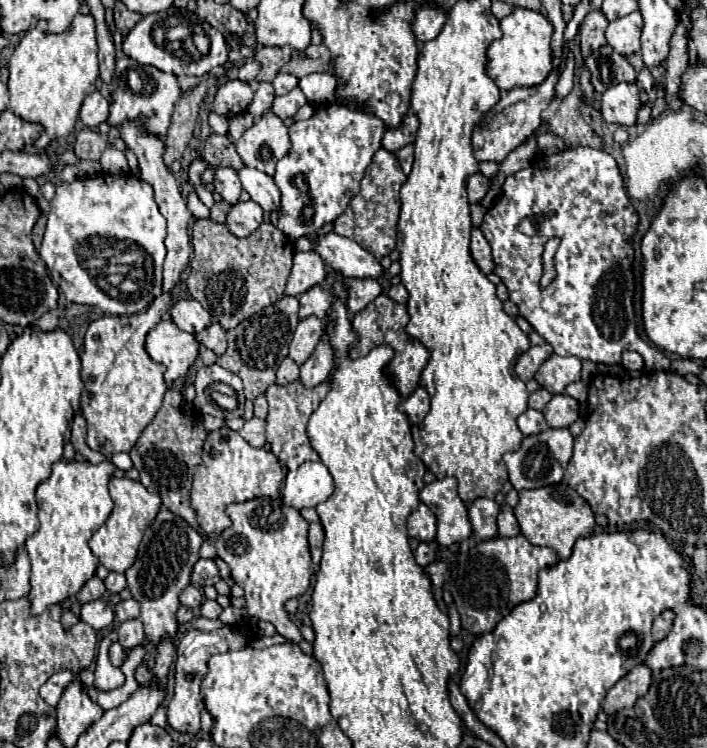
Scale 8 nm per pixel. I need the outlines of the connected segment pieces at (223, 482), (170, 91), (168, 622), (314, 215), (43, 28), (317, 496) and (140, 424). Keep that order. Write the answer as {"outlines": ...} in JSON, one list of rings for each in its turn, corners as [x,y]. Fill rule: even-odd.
{"outlines":[[[[221,426],[209,432],[201,464],[195,466],[193,488],[191,488],[191,504],[199,514],[199,526],[207,534],[221,534],[229,528],[229,516],[225,508],[233,502],[245,502],[257,496],[277,496],[285,472],[277,460],[277,456],[265,448],[249,446],[243,436],[227,426]]],[[[127,56],[117,60],[117,68],[115,68],[115,78],[113,78],[113,104],[109,110],[109,124],[117,128],[117,124],[121,124],[121,120],[125,120],[125,116],[145,116],[145,124],[149,124],[149,128],[153,128],[153,132],[157,132],[157,136],[165,136],[169,122],[171,122],[171,112],[175,102],[181,96],[181,88],[179,82],[173,74],[161,72],[153,66],[143,66]]],[[[161,508],[153,524],[145,530],[135,564],[125,572],[127,588],[141,606],[139,616],[145,624],[147,640],[153,644],[157,644],[161,636],[177,632],[175,612],[179,608],[179,594],[185,586],[189,586],[193,564],[199,560],[201,542],[203,540],[195,528],[167,508]]],[[[341,104],[323,106],[315,110],[315,114],[309,120],[293,122],[289,126],[293,146],[289,154],[277,162],[277,174],[273,176],[281,190],[281,208],[279,212],[269,214],[271,224],[275,228],[281,228],[281,232],[285,232],[285,236],[289,236],[291,240],[297,240],[305,234],[319,232],[323,224],[333,222],[337,216],[341,216],[341,212],[345,212],[345,208],[349,206],[349,200],[359,192],[359,184],[365,176],[367,166],[371,164],[373,154],[381,146],[383,134],[385,134],[385,122],[381,118]]],[[[77,14],[71,26],[61,34],[47,32],[47,22],[39,20],[37,26],[21,38],[7,66],[11,110],[23,120],[37,122],[45,128],[35,142],[35,148],[43,150],[51,140],[65,138],[75,128],[83,98],[97,90],[95,82],[99,78],[99,64],[95,18],[91,14]]],[[[303,462],[295,472],[287,474],[283,500],[297,510],[315,508],[325,502],[333,490],[335,482],[323,462]]],[[[147,308],[131,316],[101,316],[87,328],[81,354],[81,378],[85,384],[81,394],[81,410],[87,420],[87,446],[105,454],[107,458],[117,452],[129,452],[137,442],[139,434],[161,408],[161,400],[167,390],[167,384],[163,380],[165,366],[151,360],[151,356],[145,350],[145,336],[151,328],[159,324],[159,320],[159,312],[155,308]]]]}

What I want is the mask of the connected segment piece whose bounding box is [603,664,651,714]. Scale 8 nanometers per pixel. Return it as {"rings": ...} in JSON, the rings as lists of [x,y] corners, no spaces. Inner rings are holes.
{"rings":[[[641,664],[635,666],[627,676],[623,676],[609,692],[603,702],[603,710],[607,714],[615,714],[619,710],[631,708],[639,696],[643,696],[649,690],[651,684],[651,670]]]}

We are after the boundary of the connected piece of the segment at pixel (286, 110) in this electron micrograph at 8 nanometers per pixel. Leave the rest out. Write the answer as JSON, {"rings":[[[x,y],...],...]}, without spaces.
{"rings":[[[293,88],[289,94],[275,98],[271,112],[275,116],[279,116],[281,120],[285,120],[285,118],[291,118],[303,104],[307,104],[303,90],[301,88]]]}

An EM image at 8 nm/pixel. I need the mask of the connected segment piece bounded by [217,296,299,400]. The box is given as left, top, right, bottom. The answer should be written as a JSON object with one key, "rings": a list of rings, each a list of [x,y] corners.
{"rings":[[[283,296],[275,304],[263,308],[259,314],[253,314],[251,318],[243,320],[237,328],[227,330],[229,346],[227,352],[219,356],[217,364],[235,372],[243,380],[247,400],[255,400],[259,394],[267,390],[269,384],[275,382],[275,368],[287,356],[289,342],[293,338],[293,328],[299,322],[297,310],[299,310],[299,300],[295,296]]]}

